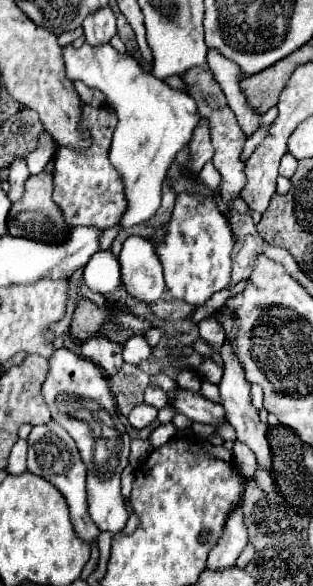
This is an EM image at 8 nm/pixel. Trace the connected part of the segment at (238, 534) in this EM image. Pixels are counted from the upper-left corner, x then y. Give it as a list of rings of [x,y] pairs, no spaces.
[[[239,503],[227,515],[223,535],[219,537],[215,547],[209,551],[207,567],[211,567],[211,569],[233,567],[235,559],[245,549],[247,541],[249,541],[247,539],[247,527],[243,523],[243,509],[241,509],[241,503]]]

